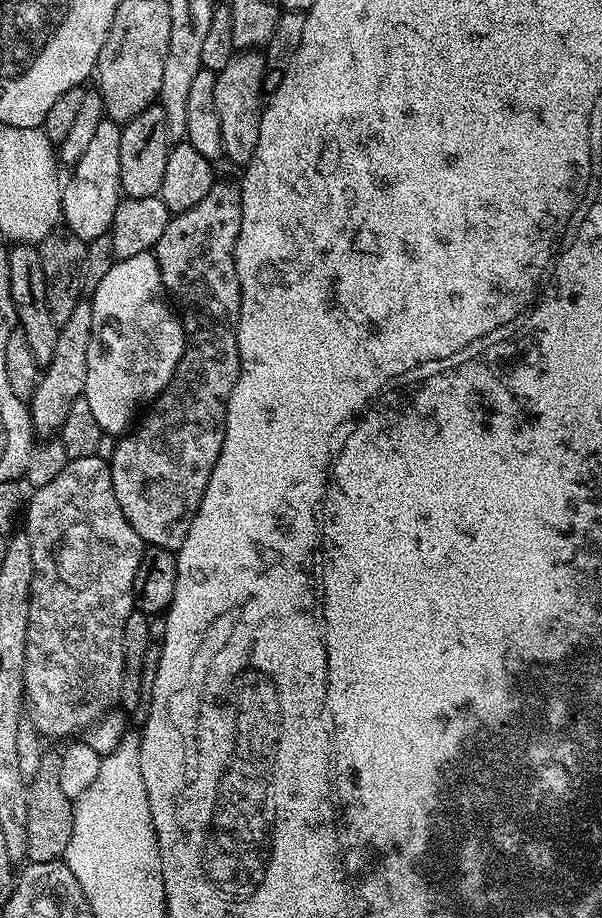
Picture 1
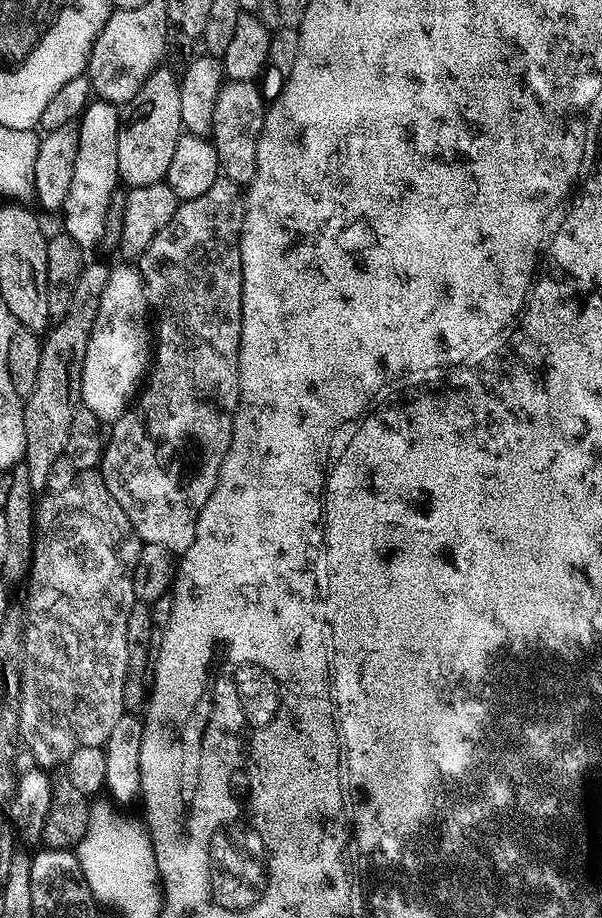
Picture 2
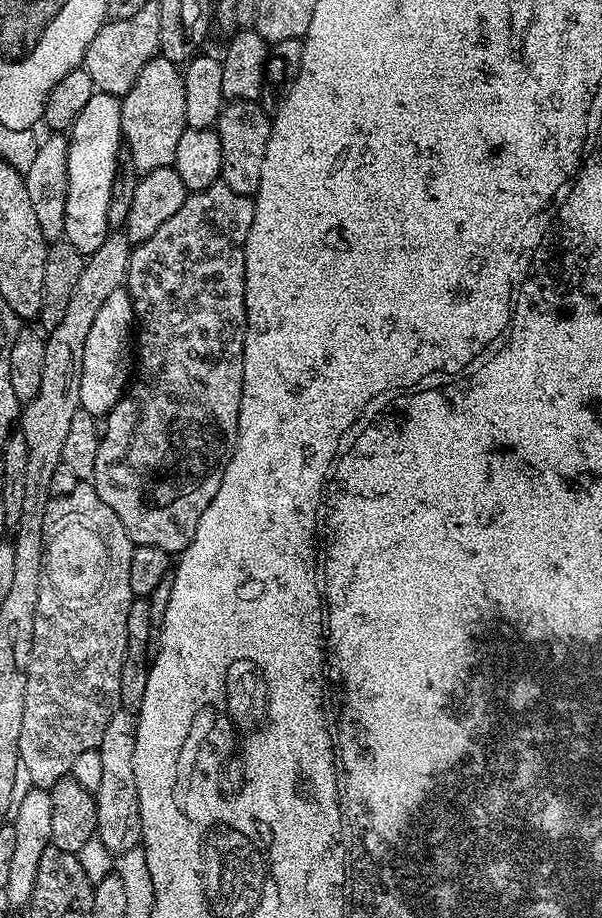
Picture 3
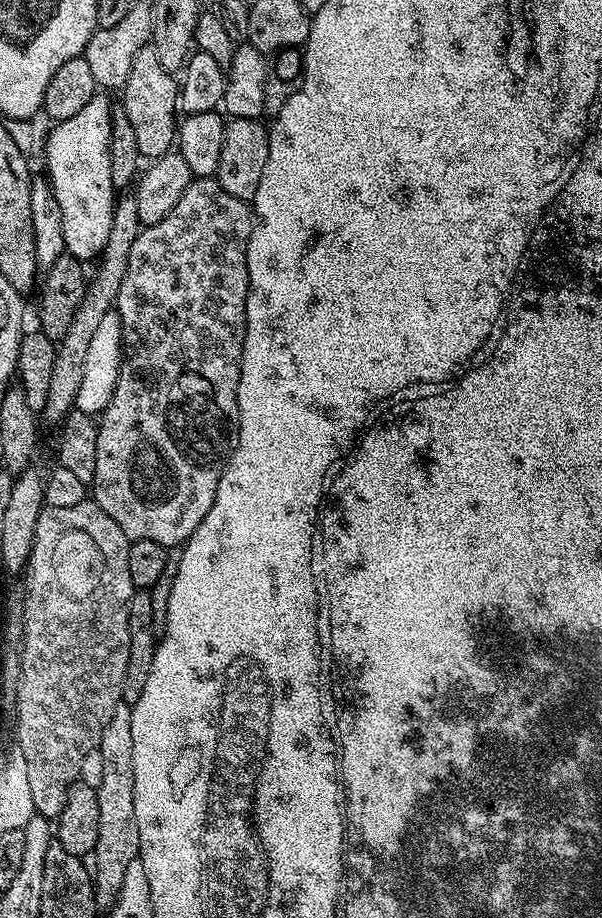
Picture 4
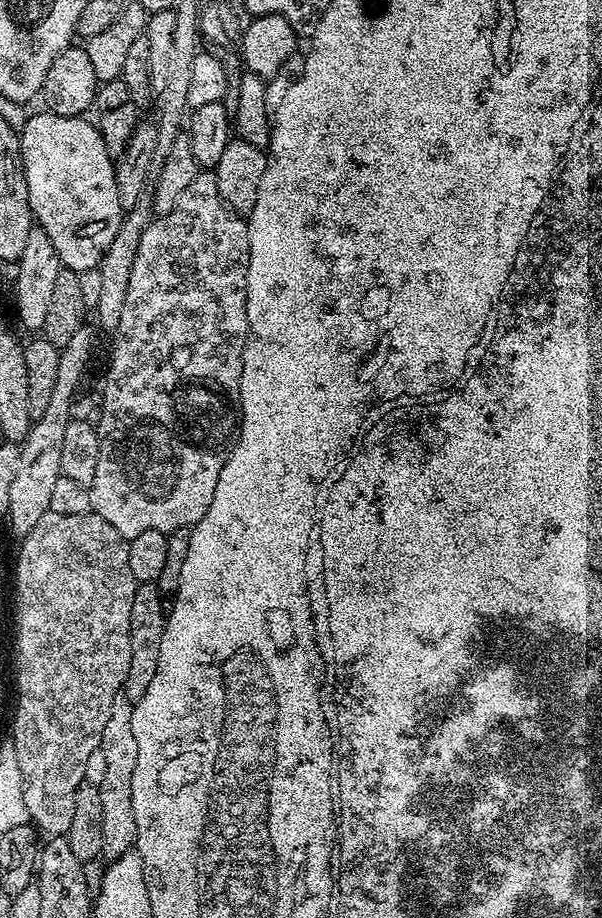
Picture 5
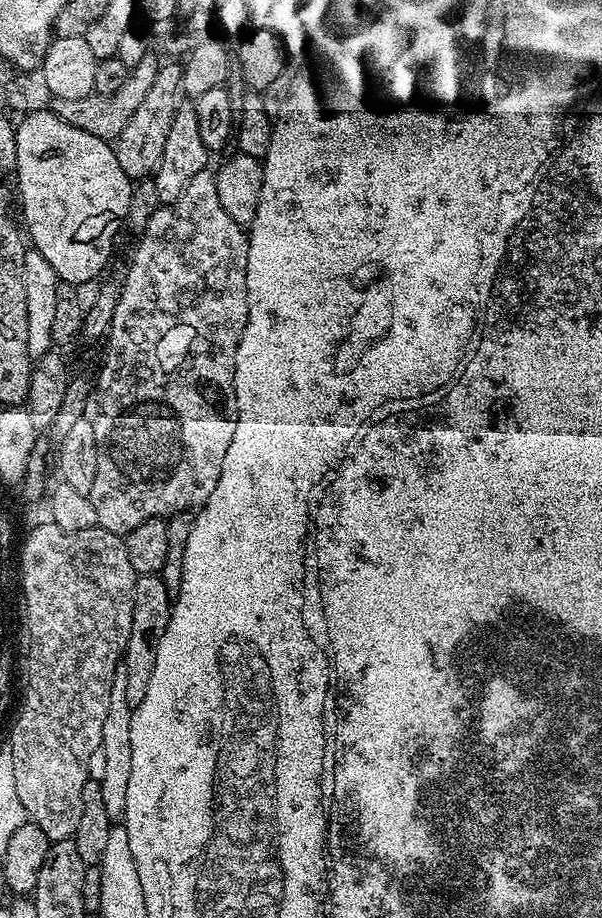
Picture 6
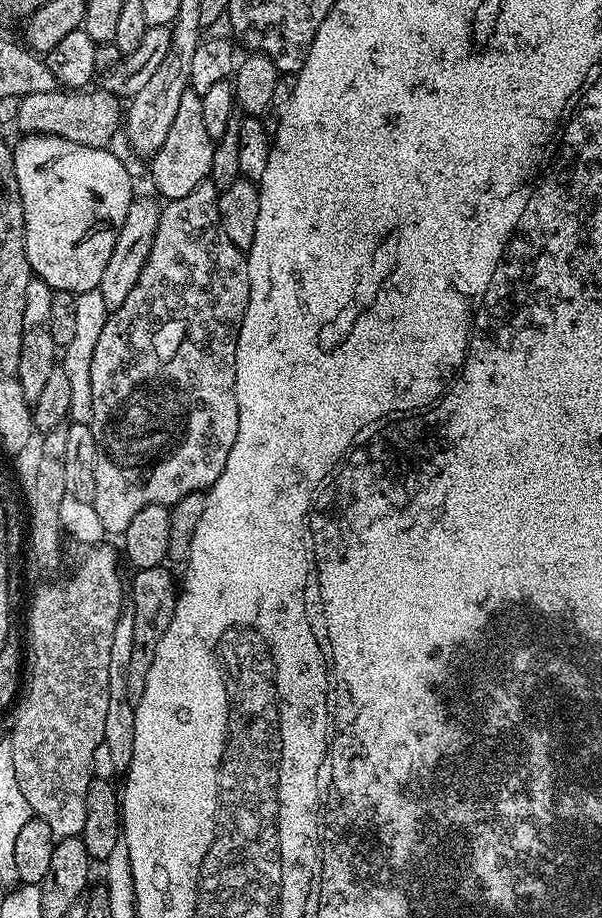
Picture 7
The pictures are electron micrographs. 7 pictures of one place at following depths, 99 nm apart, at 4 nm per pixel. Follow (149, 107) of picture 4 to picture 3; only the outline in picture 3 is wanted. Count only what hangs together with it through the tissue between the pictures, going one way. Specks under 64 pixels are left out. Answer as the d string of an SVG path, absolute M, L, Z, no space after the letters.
M157 54L153 60L146 62L142 70L138 70L138 78L134 86L120 100L120 134L126 156L129 156L131 167L143 174L159 168L170 168L174 162L174 150L178 150L178 138L182 138L186 127L186 90L184 89L184 73L174 62Z

